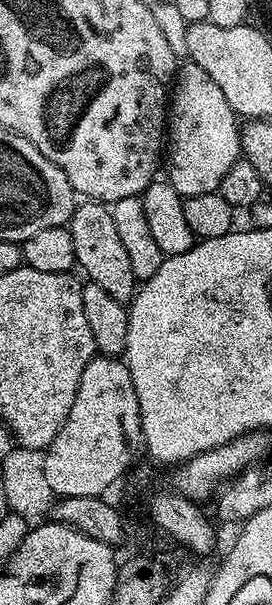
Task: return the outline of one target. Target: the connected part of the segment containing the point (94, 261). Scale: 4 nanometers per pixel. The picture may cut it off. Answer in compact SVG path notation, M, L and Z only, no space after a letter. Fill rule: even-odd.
M94 201L80 202L71 215L69 230L73 237L76 264L80 268L83 266L86 278L101 285L101 289L105 289L105 293L109 293L109 297L114 300L121 301L124 305L130 304L135 297L137 280L129 256L125 253L125 244L117 234L117 225L113 222L110 206Z

